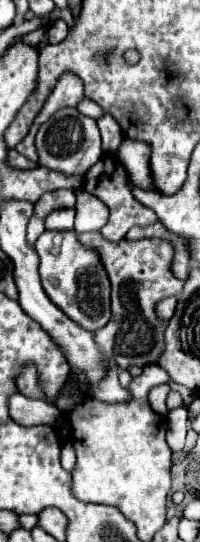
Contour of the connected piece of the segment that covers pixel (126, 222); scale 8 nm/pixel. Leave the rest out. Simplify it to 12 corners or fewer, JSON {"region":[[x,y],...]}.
{"region":[[105,156],[107,172],[91,188],[111,210],[101,234],[111,242],[125,238],[133,224],[157,220],[151,208],[135,200],[127,172]]}

